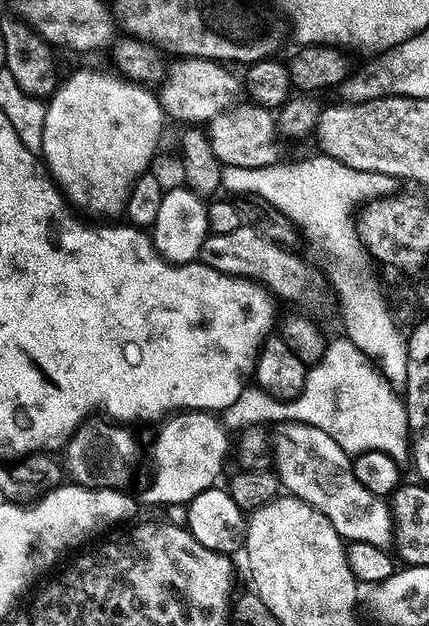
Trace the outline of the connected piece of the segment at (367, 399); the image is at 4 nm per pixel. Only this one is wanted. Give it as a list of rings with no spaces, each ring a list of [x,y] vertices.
[[[339,336],[335,342],[333,339],[327,345],[322,359],[307,369],[306,383],[296,397],[289,400],[276,398],[261,386],[251,384],[247,390],[246,387],[239,389],[236,400],[232,400],[232,404],[224,412],[224,422],[231,431],[235,430],[234,432],[241,432],[247,426],[266,426],[271,424],[270,422],[278,422],[277,424],[303,422],[320,428],[320,432],[328,432],[328,436],[332,436],[332,440],[336,440],[336,444],[340,444],[340,448],[351,456],[369,450],[379,450],[402,460],[407,457],[410,449],[410,428],[405,401],[400,397],[399,391],[382,375],[382,371],[370,361],[369,356],[360,352],[360,348],[356,348],[356,344],[352,344],[345,336]]]

